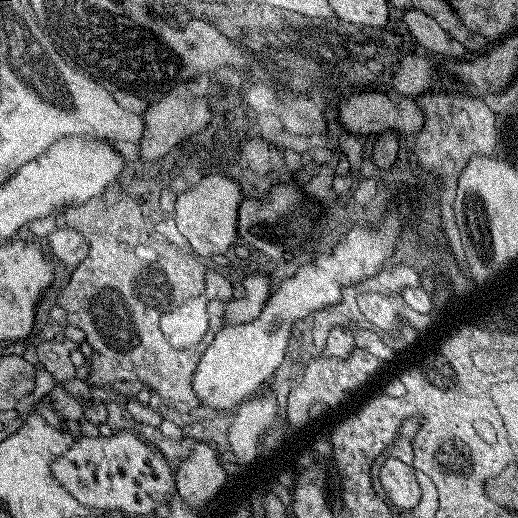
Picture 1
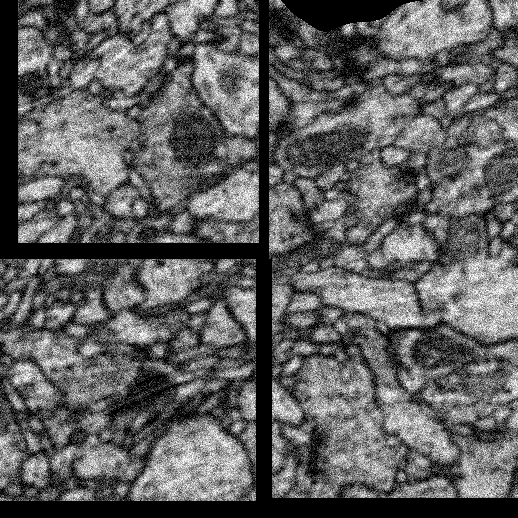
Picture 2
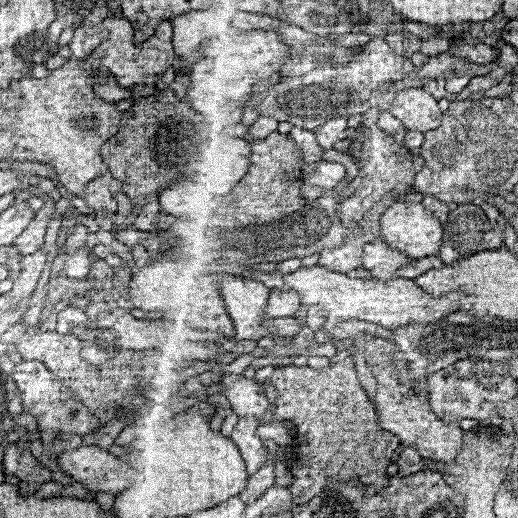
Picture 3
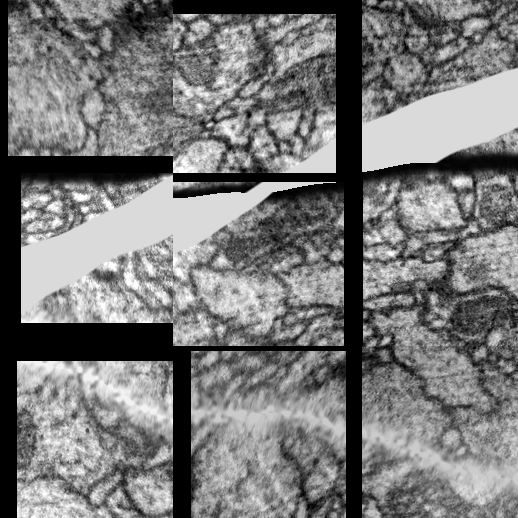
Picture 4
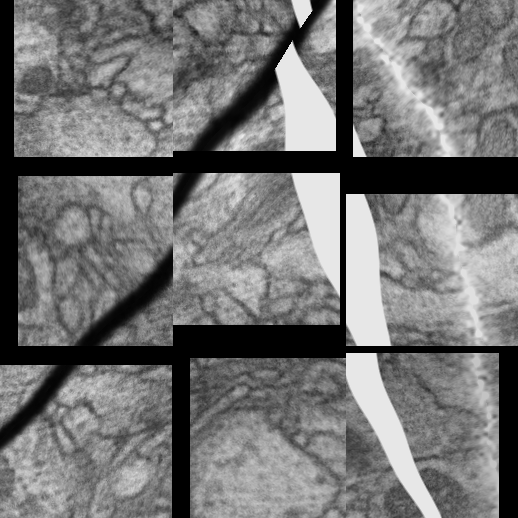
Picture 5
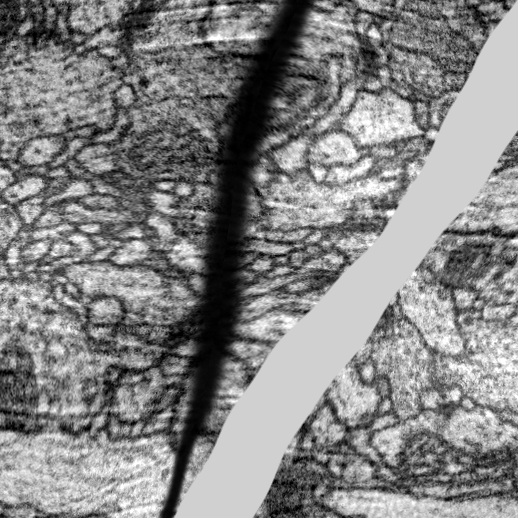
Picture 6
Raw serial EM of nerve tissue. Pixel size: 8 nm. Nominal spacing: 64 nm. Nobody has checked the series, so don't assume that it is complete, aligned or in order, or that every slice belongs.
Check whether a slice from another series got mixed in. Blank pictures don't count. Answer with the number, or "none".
1

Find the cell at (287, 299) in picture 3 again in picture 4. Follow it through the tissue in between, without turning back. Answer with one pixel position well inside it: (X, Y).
(296, 315)

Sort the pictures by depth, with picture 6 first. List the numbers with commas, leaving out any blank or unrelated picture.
6, 4, 5, 2, 3

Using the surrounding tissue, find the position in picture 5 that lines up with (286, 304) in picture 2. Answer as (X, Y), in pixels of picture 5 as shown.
(265, 286)

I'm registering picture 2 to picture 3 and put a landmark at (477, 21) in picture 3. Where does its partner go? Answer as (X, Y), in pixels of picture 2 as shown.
(472, 43)

